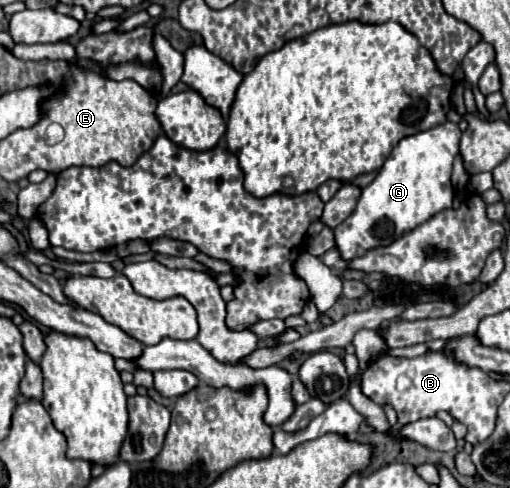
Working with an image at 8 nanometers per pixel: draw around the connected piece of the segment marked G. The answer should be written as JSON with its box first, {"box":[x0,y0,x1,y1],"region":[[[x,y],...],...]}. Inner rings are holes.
{"box":[334,122,460,256],"region":[[[444,122],[426,132],[406,136],[394,146],[392,158],[384,162],[376,178],[362,190],[354,212],[334,228],[342,256],[358,256],[366,248],[386,246],[404,230],[412,230],[452,206],[454,190],[450,186],[450,172],[458,154],[460,136],[458,124]]]}

